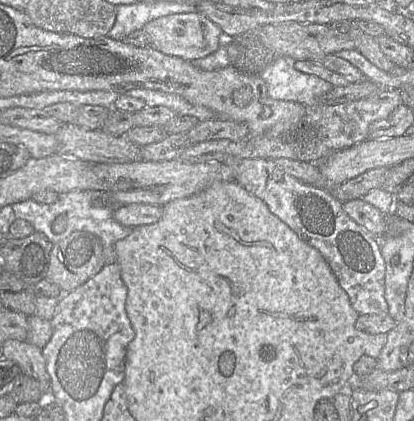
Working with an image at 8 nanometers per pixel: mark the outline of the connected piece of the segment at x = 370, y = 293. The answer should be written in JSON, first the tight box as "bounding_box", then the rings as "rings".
{"bounding_box":[228,158,389,314],"rings":[[[242,158],[228,161],[228,164],[232,166],[233,180],[264,201],[274,215],[322,254],[358,314],[388,313],[389,307],[384,295],[385,261],[381,254],[380,240],[346,214],[342,206],[343,202],[336,199],[328,189],[304,183],[286,173],[272,159]]]}

